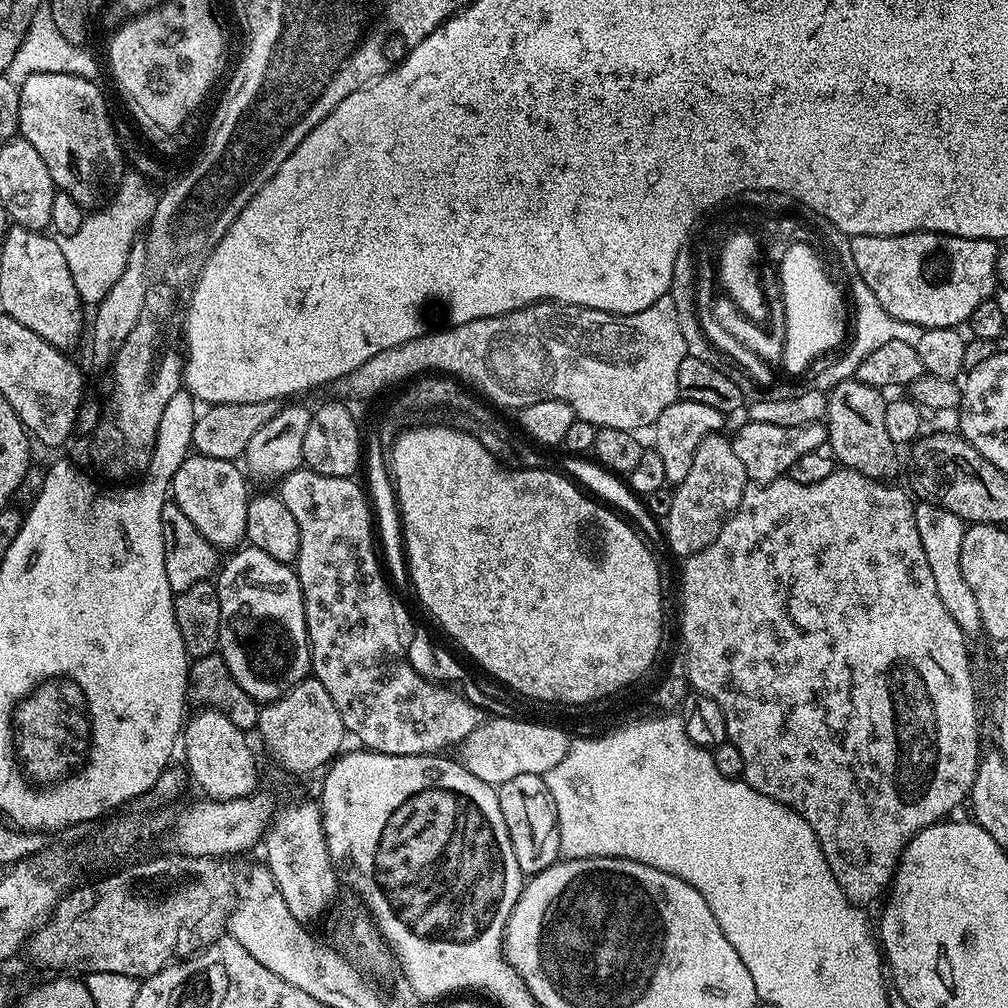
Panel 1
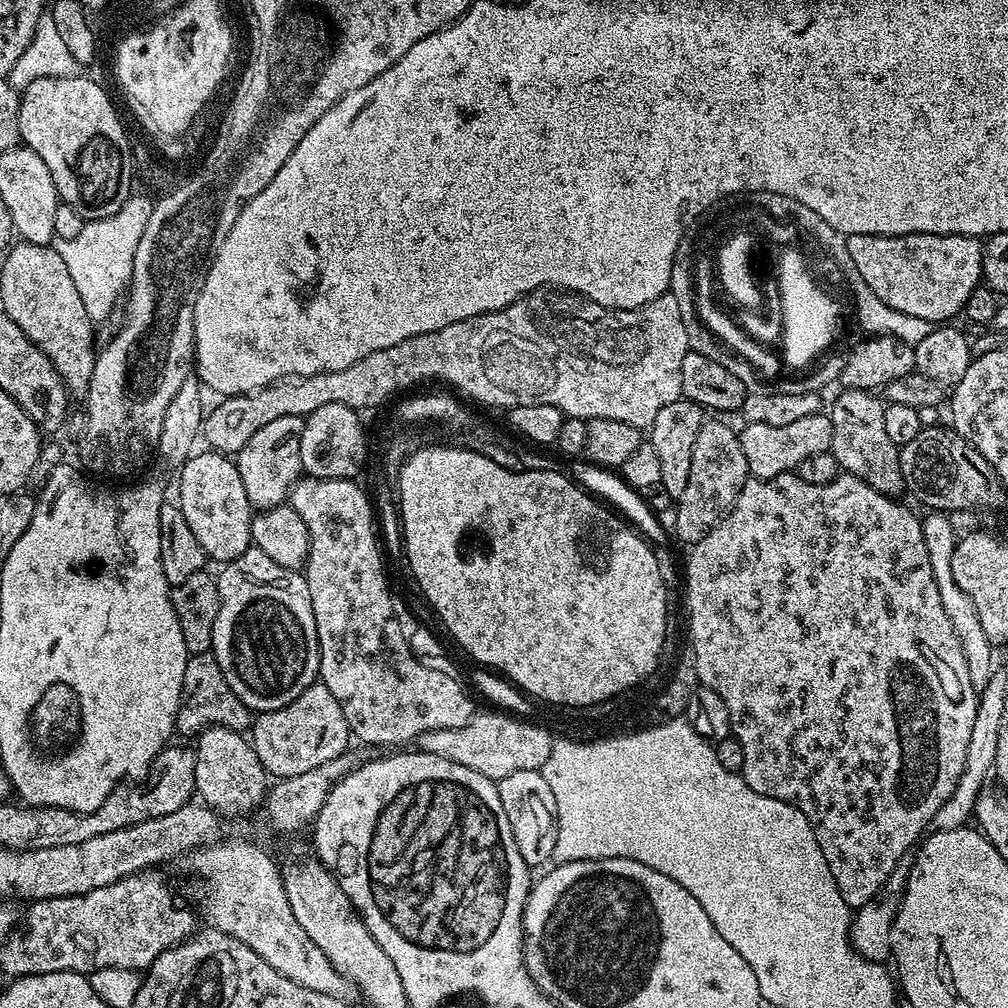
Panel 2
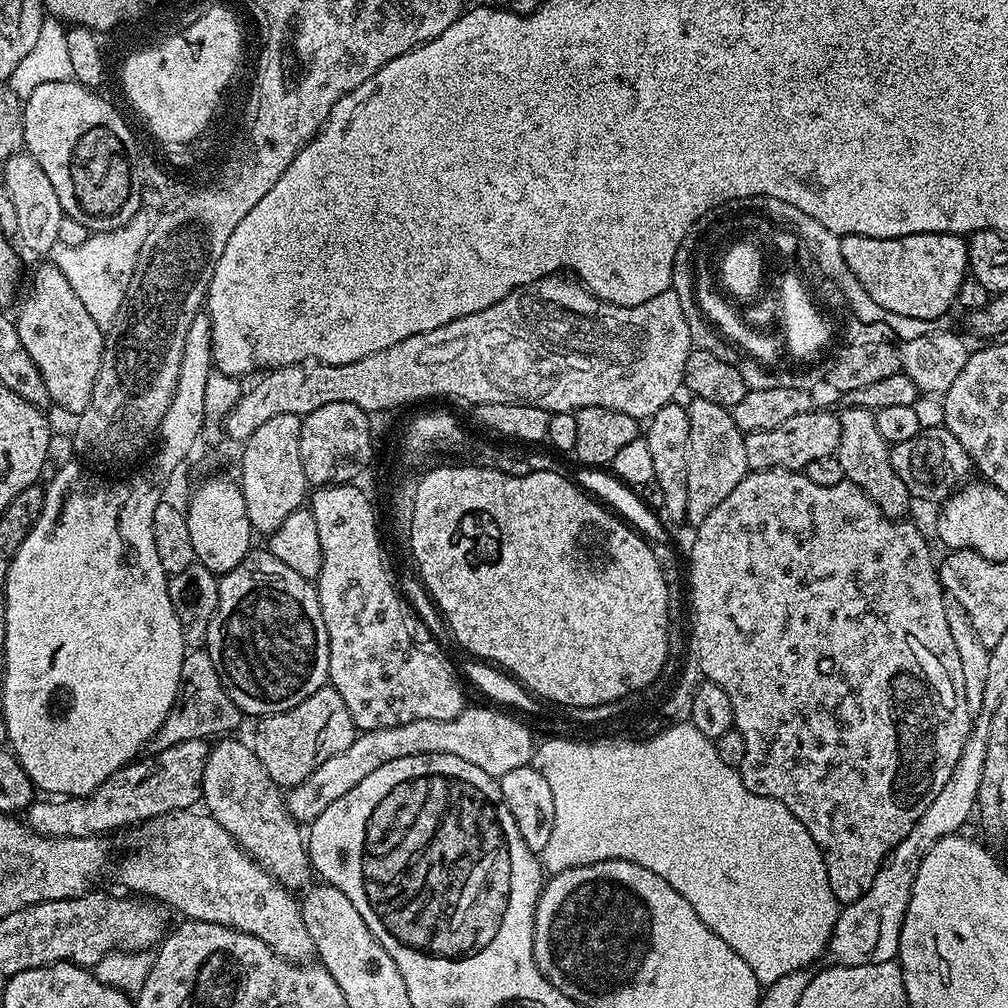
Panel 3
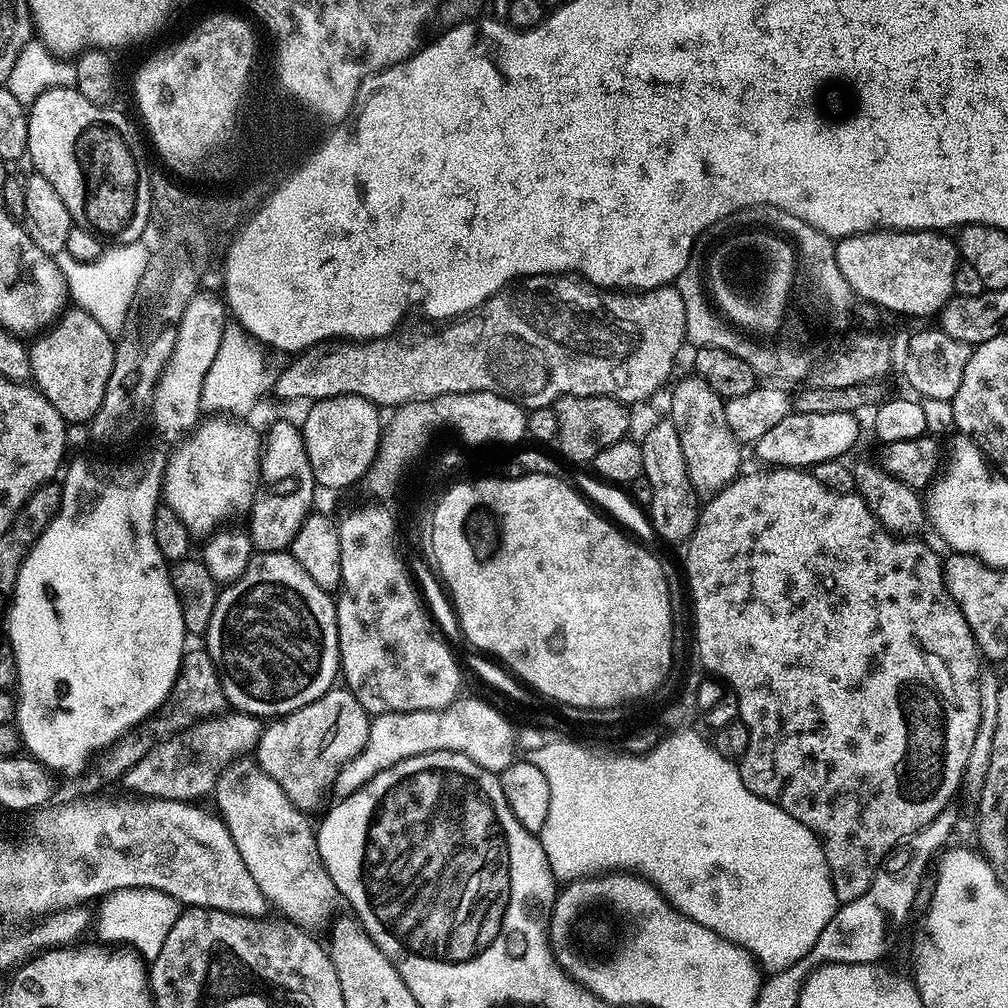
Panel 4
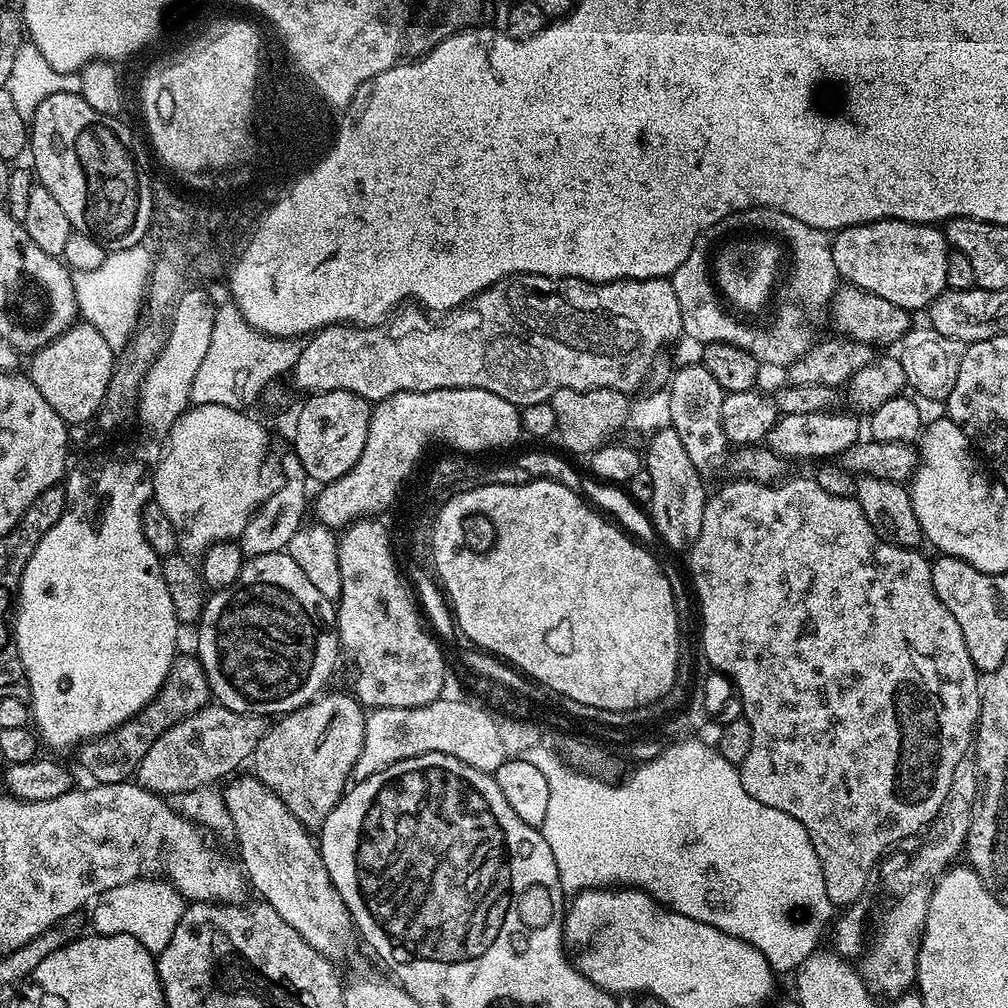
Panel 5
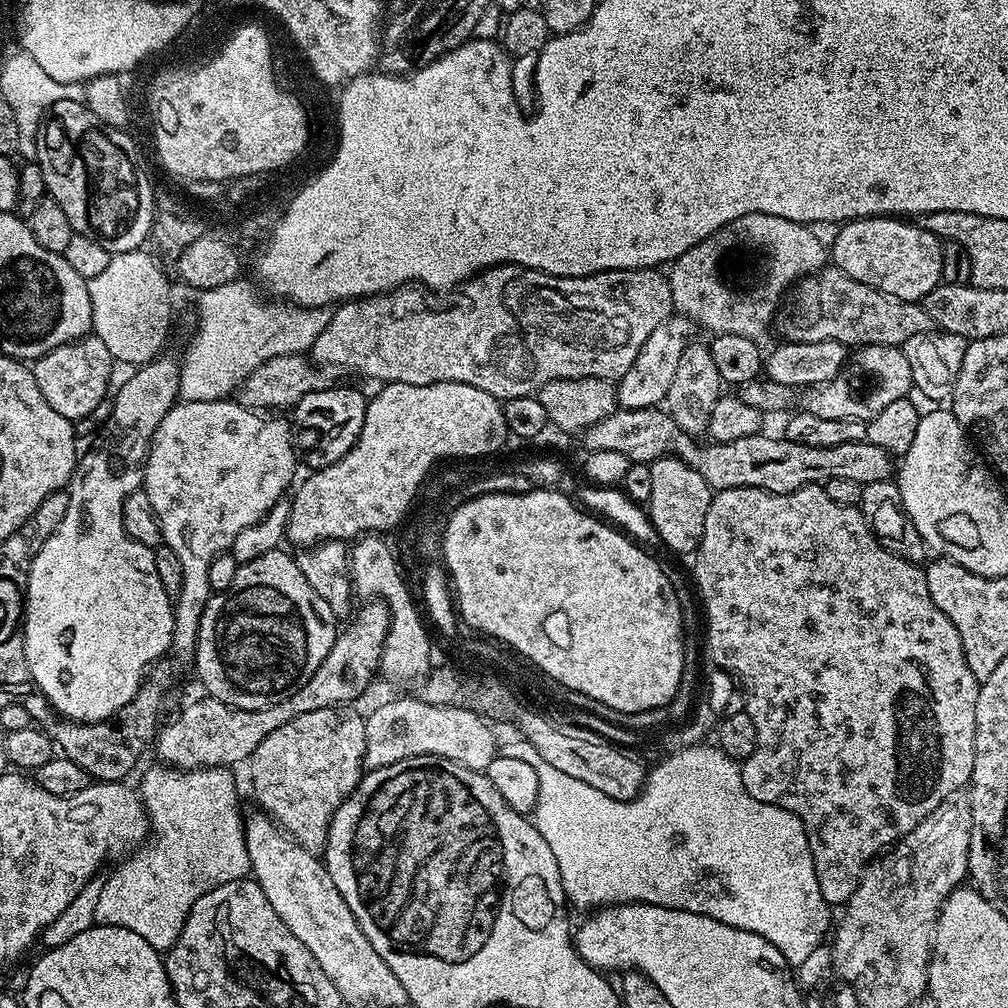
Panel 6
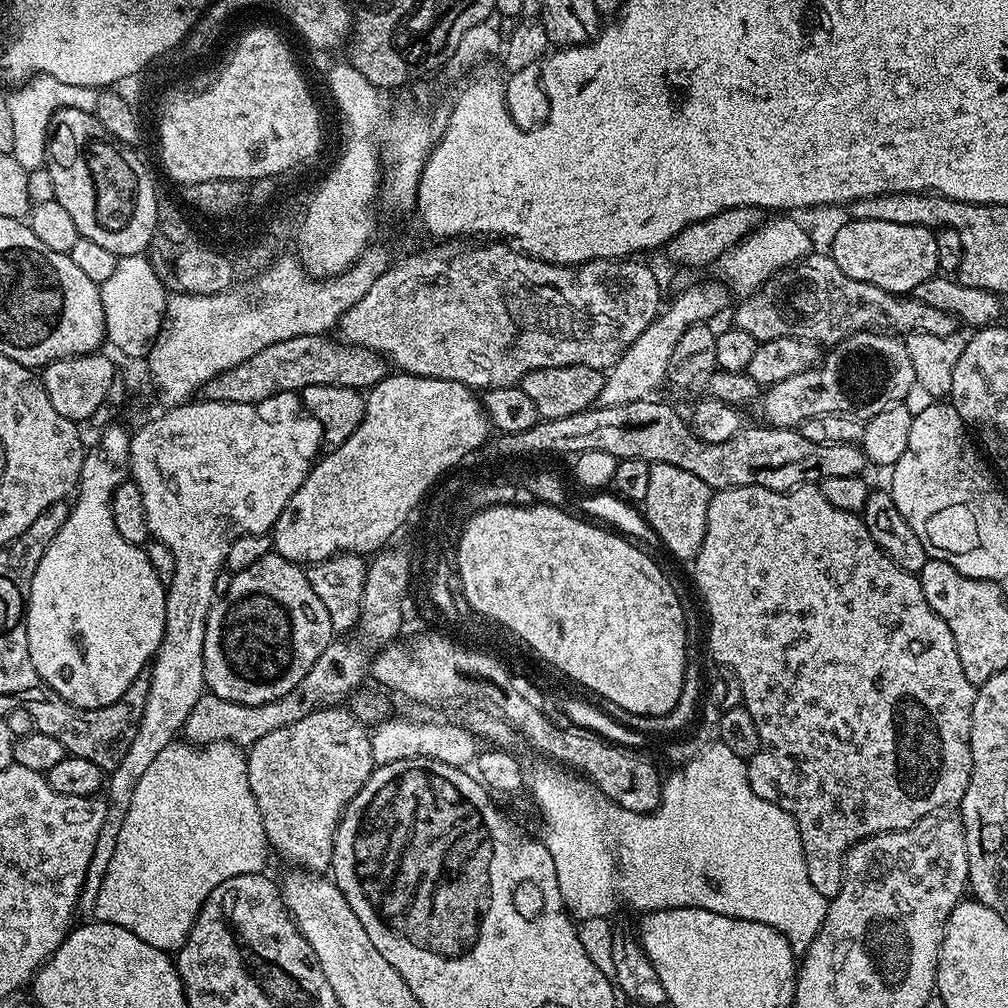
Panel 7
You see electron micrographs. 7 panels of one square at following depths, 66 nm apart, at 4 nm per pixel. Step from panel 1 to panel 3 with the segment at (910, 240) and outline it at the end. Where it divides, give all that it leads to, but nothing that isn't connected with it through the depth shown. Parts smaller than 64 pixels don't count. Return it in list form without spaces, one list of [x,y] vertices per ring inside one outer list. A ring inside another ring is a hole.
[[[923,232],[922,234],[910,234],[909,236],[899,236],[898,238],[845,236],[842,239],[842,258],[846,258],[846,266],[850,266],[850,270],[854,270],[854,278],[858,278],[858,282],[862,282],[862,286],[866,286],[866,294],[870,294],[870,298],[874,298],[874,302],[878,302],[878,306],[882,306],[894,314],[902,314],[906,318],[922,318],[923,320],[941,319],[945,315],[943,312],[948,307],[953,307],[956,304],[958,290],[962,286],[964,277],[969,275],[970,272],[968,266],[968,246],[965,237],[951,232]]]

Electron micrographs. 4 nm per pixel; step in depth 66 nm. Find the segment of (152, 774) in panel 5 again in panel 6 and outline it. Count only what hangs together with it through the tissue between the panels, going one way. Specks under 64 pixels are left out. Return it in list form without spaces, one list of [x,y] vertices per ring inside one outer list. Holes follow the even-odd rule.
[[[372,602],[369,608],[364,608],[356,617],[351,617],[352,625],[348,629],[337,631],[334,646],[330,646],[330,654],[322,660],[322,666],[314,672],[303,687],[282,702],[274,706],[266,706],[262,710],[242,710],[241,708],[231,708],[226,702],[203,698],[196,700],[193,704],[188,704],[172,721],[165,723],[159,729],[158,735],[154,741],[154,752],[161,756],[165,765],[187,770],[189,768],[218,768],[221,766],[233,766],[239,760],[247,761],[258,750],[262,738],[266,734],[274,734],[278,726],[286,726],[294,718],[302,714],[310,714],[310,710],[315,708],[338,708],[351,705],[351,700],[356,700],[368,688],[368,683],[375,676],[378,676],[380,667],[380,658],[384,655],[384,643],[391,616],[388,613],[388,605],[383,602]]]

